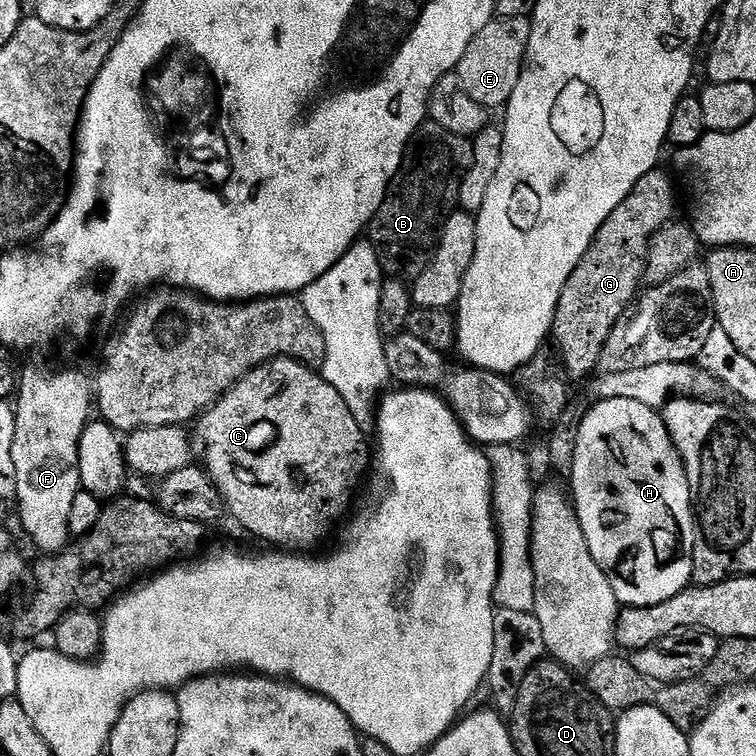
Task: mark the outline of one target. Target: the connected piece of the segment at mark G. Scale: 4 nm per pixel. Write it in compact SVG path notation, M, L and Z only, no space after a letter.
M653 170L642 178L638 178L634 190L624 199L622 206L618 206L618 210L614 210L614 214L610 214L610 218L606 218L606 222L602 222L594 242L590 242L590 250L586 250L582 262L578 262L574 274L570 274L570 278L558 298L550 340L555 351L562 357L564 371L569 377L577 376L578 379L587 381L599 369L600 349L604 347L606 332L596 324L616 326L625 319L626 313L633 307L634 301L641 291L644 266L648 262L648 247L654 234L659 228L665 228L666 225L673 223L675 216L672 215L676 212L677 185L674 180L674 185L672 185L671 178L660 171Z

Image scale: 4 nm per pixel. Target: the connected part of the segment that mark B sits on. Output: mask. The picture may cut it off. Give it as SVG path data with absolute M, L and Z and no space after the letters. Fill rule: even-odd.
M431 122L424 123L417 130L408 151L404 153L400 169L396 171L396 179L388 187L382 206L376 211L376 217L366 229L367 239L376 245L376 252L389 277L403 278L411 282L422 274L422 270L426 270L426 266L432 261L436 245L440 242L440 230L446 219L443 208L444 199L448 196L448 187L451 186L452 180L453 184L463 180L470 165L472 165L472 140L469 137L450 134L450 130Z

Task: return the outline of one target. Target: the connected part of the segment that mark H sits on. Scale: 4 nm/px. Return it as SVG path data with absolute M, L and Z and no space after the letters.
M627 398L598 400L591 406L592 409L589 407L585 411L584 421L578 430L578 442L570 469L570 477L572 476L570 499L576 506L576 517L582 526L586 546L590 546L590 554L594 554L594 562L598 562L602 574L606 574L606 578L610 578L610 586L614 586L614 594L620 600L621 605L630 608L658 606L662 602L674 598L674 594L678 594L683 588L692 584L692 559L694 558L698 525L694 515L694 501L688 485L688 475L684 469L684 463L666 430L663 415L657 409L642 406L642 402L630 402Z

